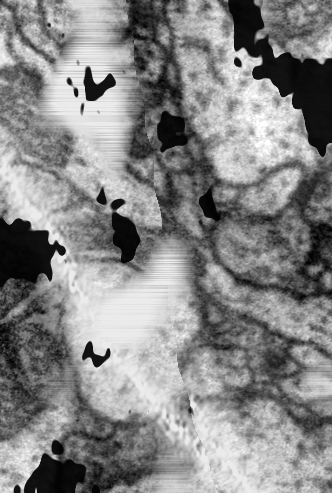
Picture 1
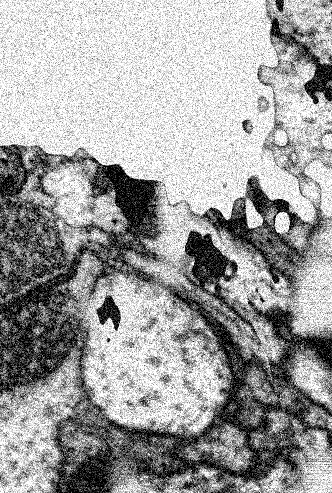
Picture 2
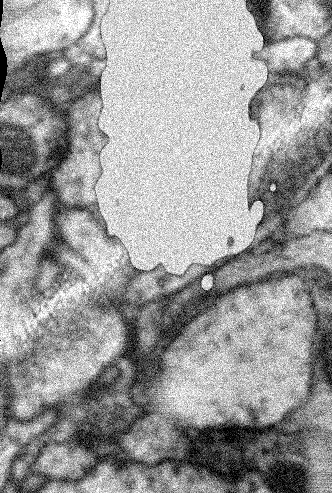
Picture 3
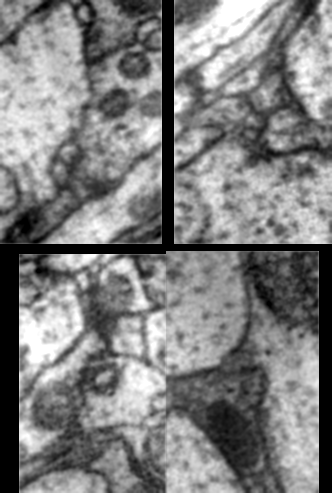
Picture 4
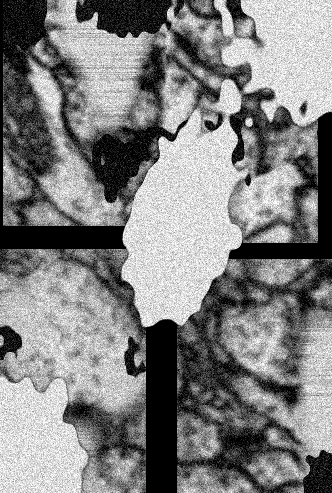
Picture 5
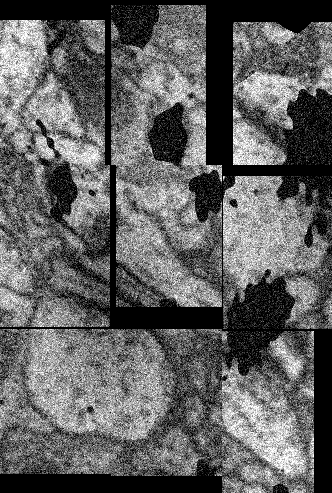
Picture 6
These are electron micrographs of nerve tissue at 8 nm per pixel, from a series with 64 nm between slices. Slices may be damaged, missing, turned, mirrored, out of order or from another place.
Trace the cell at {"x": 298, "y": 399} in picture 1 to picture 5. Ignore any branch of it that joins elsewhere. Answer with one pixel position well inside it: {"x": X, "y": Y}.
{"x": 270, "y": 469}

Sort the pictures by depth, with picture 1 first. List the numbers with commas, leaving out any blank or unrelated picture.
1, 5, 3, 6, 2, 4

